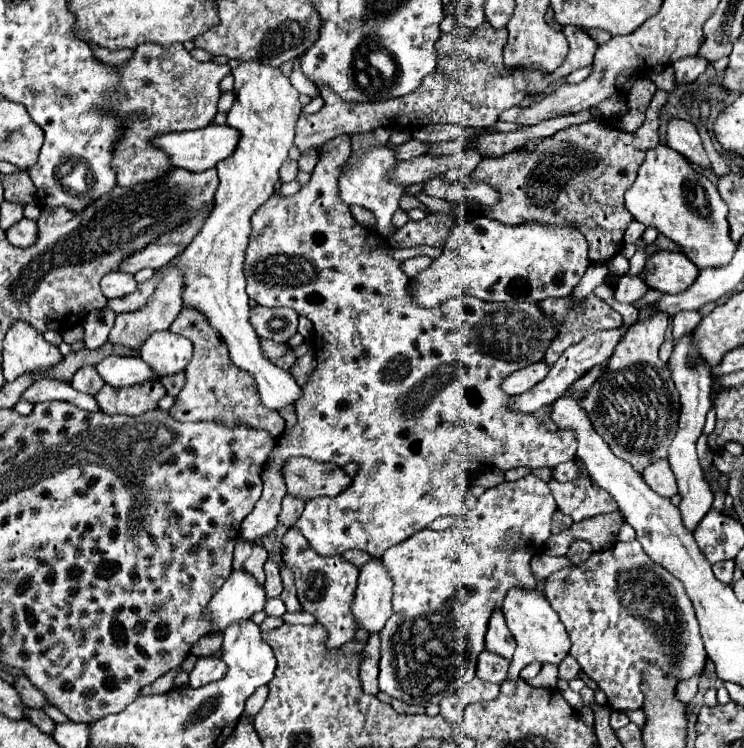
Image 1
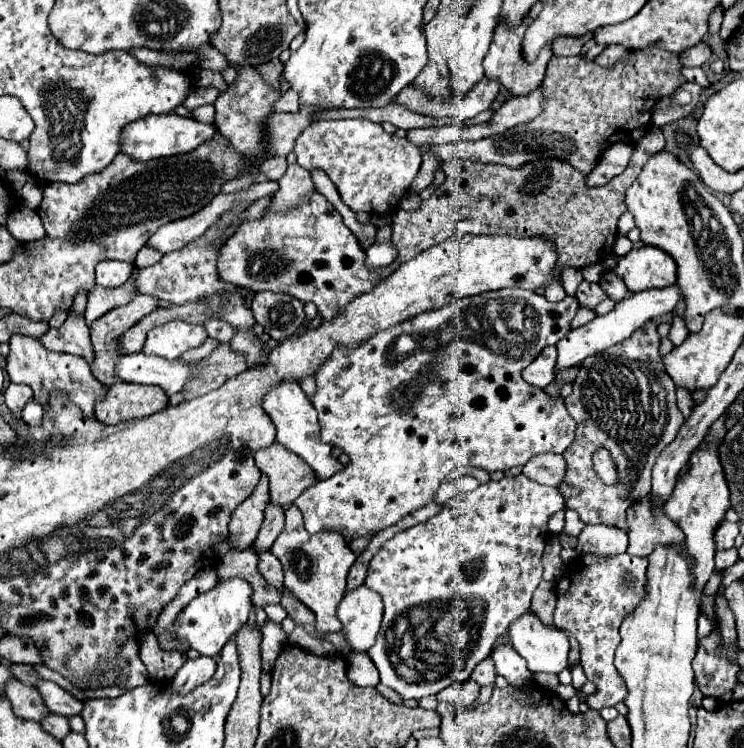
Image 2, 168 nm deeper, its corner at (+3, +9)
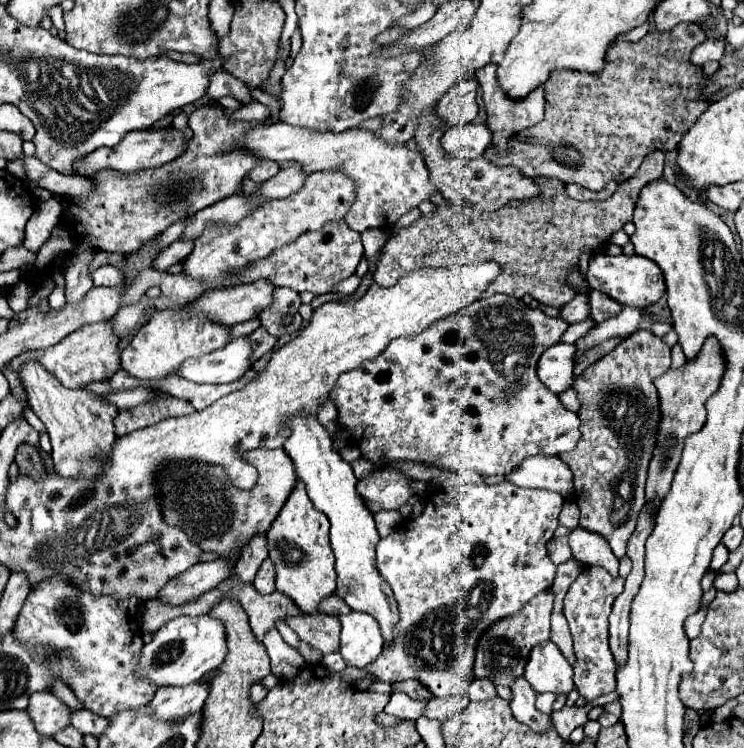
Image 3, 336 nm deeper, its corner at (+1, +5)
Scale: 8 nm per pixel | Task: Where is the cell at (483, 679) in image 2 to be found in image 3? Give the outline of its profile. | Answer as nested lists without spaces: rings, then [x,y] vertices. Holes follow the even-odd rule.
[[[475,679],[475,681],[469,685],[467,697],[469,697],[471,701],[487,701],[487,699],[497,697],[497,691],[495,691],[495,685],[493,685],[489,679]]]

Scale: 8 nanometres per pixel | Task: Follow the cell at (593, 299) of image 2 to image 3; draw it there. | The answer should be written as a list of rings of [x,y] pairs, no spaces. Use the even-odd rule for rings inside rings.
[[[575,295],[575,299],[571,299],[571,303],[565,303],[559,309],[559,319],[567,321],[569,325],[585,321],[589,315],[589,299],[587,295]]]

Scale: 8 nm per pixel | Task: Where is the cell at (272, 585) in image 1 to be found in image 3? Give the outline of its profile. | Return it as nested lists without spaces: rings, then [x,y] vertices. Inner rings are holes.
[[[265,559],[261,563],[253,585],[259,593],[273,593],[275,591],[275,569],[273,569],[273,563],[269,559]]]

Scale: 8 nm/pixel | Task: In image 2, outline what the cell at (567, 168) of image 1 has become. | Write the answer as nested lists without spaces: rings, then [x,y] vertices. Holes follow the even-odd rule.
[[[659,129],[647,131],[635,143],[635,151],[633,151],[631,161],[629,161],[627,169],[623,171],[623,175],[613,177],[609,183],[605,183],[601,187],[589,187],[587,175],[581,175],[581,171],[577,171],[575,167],[569,167],[569,163],[565,163],[561,159],[535,159],[535,161],[525,163],[519,169],[511,169],[511,167],[505,167],[505,165],[491,165],[491,163],[461,161],[461,159],[445,161],[441,165],[441,169],[445,171],[445,181],[435,189],[435,193],[429,199],[423,201],[417,211],[397,209],[393,213],[393,237],[391,237],[391,241],[399,251],[397,259],[409,261],[415,255],[423,253],[425,249],[429,249],[429,247],[433,247],[433,245],[437,245],[437,243],[453,237],[453,235],[509,233],[509,235],[545,235],[545,237],[553,239],[555,249],[559,253],[557,277],[559,277],[563,267],[583,269],[585,265],[601,263],[613,253],[613,243],[615,243],[615,237],[617,237],[617,221],[625,213],[625,191],[627,191],[627,187],[637,179],[643,165],[647,163],[647,159],[653,153],[663,151],[663,147],[665,147],[663,133]]]

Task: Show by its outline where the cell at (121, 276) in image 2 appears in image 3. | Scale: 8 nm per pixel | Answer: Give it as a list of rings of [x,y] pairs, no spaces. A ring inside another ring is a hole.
[[[103,265],[93,273],[94,286],[116,286],[122,281],[122,273],[120,269],[112,265]]]

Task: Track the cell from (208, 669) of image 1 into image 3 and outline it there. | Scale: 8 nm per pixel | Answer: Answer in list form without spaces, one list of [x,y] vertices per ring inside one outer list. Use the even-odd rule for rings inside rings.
[[[207,681],[191,683],[185,687],[163,687],[157,689],[149,707],[157,721],[173,721],[185,719],[187,715],[195,715],[201,711],[207,699]]]

